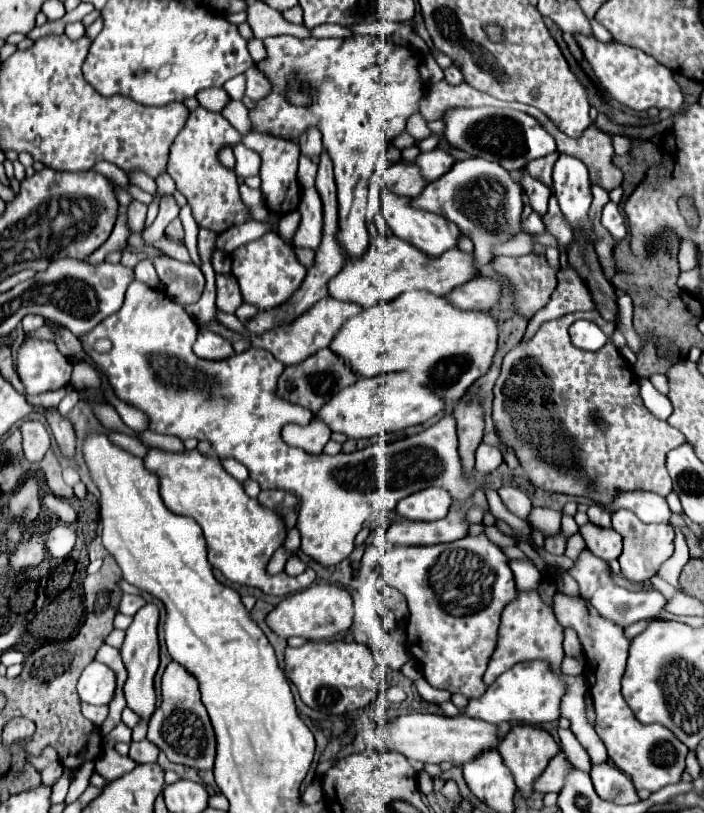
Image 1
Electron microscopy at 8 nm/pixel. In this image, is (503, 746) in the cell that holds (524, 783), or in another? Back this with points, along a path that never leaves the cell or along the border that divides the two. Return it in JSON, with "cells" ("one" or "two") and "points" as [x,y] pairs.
{"cells":"one","points":[[514,765]]}

